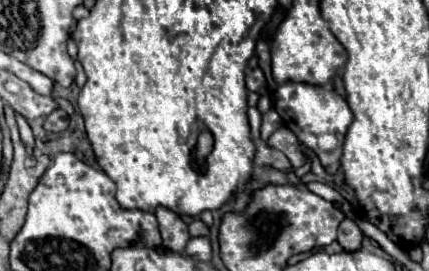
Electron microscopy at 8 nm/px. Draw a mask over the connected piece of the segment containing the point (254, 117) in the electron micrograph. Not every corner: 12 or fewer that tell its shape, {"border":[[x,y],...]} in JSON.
{"border":[[251,107],[247,111],[251,137],[259,139],[259,125],[261,125],[261,113]]}

